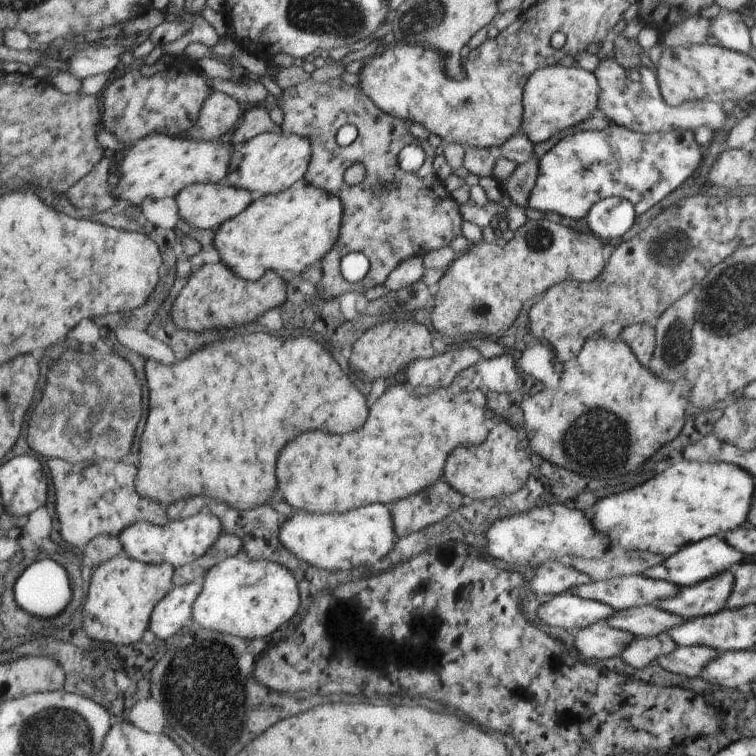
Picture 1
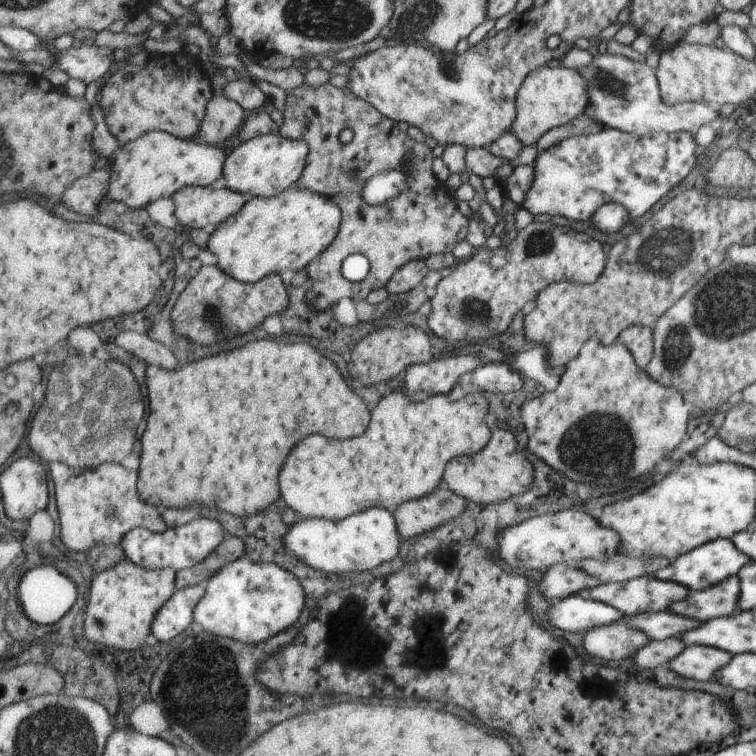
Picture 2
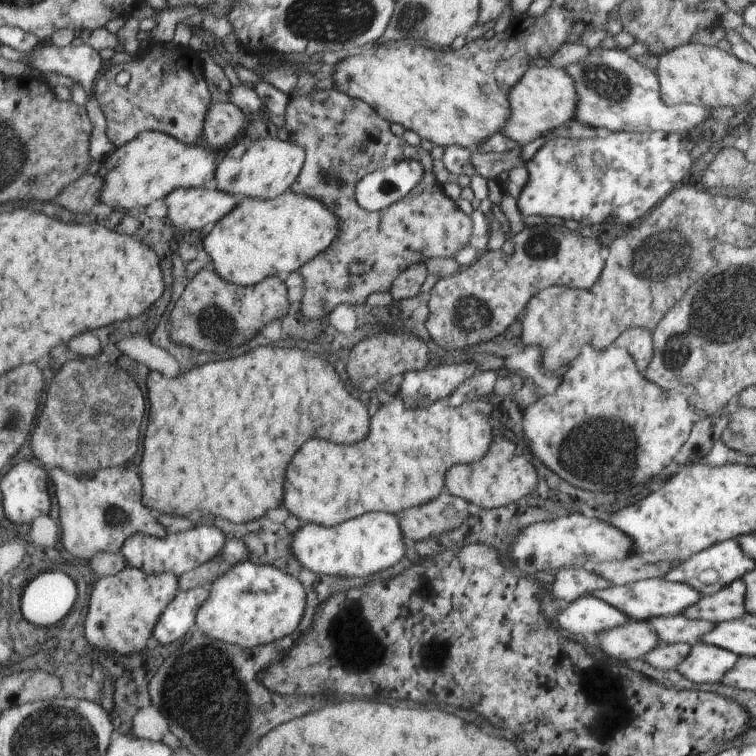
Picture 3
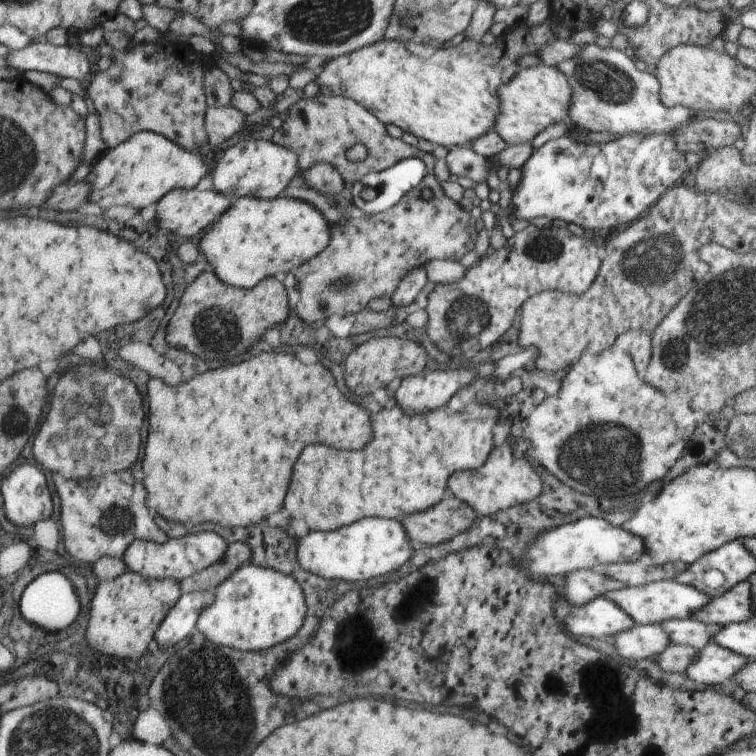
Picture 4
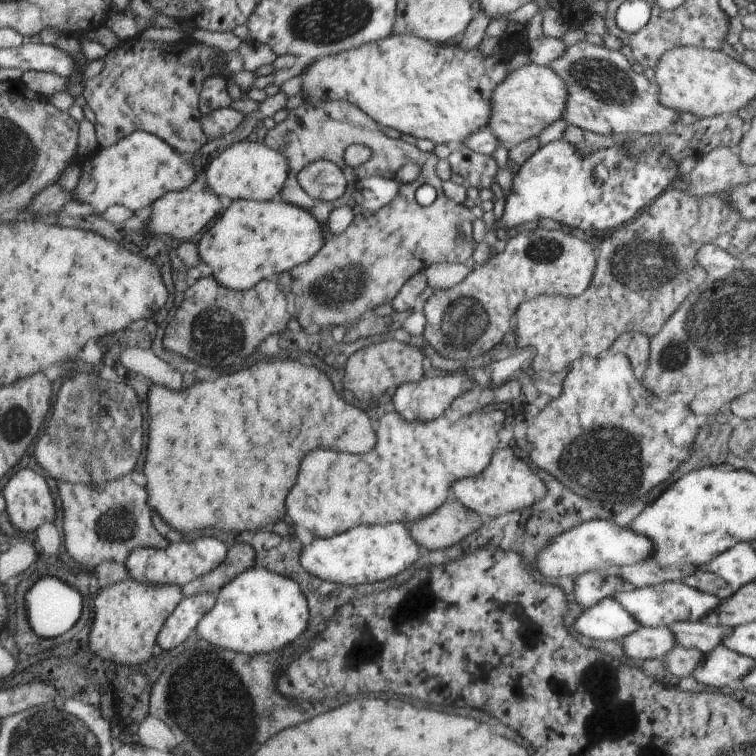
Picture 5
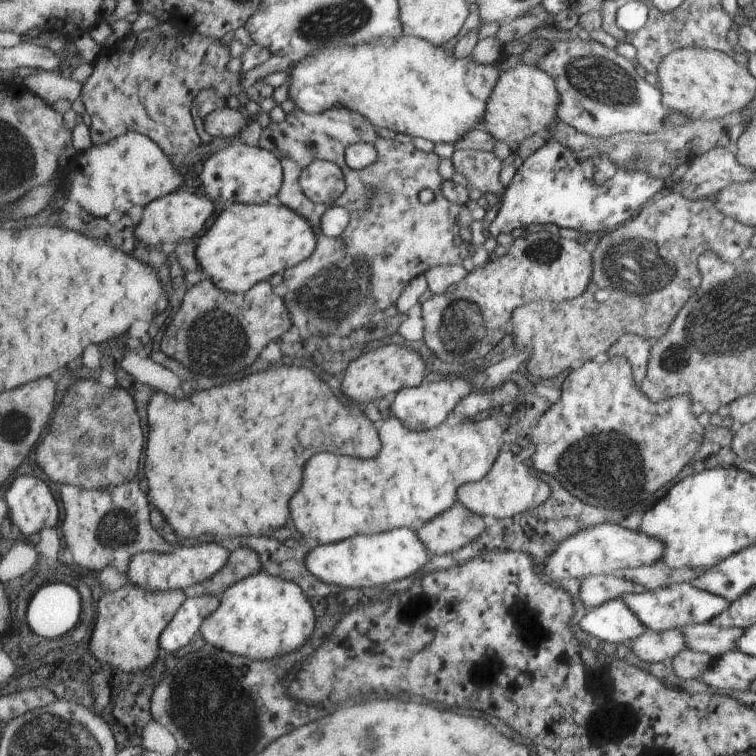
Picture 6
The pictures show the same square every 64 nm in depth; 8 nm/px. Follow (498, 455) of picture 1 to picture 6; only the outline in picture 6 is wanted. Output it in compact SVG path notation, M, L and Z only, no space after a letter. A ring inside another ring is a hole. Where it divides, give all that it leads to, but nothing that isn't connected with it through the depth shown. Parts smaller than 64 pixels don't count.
M502 450L502 454L497 458L497 462L490 469L488 476L482 478L480 482L460 486L456 490L456 496L458 496L460 503L468 508L468 510L476 514L482 514L483 517L490 518L493 522L516 517L517 514L526 513L529 510L534 510L544 505L552 496L552 488L546 481L540 482L540 480L532 478L528 472L526 472L526 476L528 476L526 482L522 482L522 486L518 486L518 490L512 490L512 488L504 490L504 488L508 488L508 480L510 480L510 476L512 476L514 470L522 472L524 468L522 466L514 468L512 452Z

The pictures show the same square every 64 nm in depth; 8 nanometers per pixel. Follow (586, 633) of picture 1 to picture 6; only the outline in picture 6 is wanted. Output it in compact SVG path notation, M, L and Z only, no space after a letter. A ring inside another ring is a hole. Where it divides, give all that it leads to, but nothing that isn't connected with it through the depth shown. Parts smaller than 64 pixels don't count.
M647 629L641 637L634 638L629 646L640 660L651 663L670 664L680 652L688 650L684 632L679 629L666 632L654 632L652 629Z

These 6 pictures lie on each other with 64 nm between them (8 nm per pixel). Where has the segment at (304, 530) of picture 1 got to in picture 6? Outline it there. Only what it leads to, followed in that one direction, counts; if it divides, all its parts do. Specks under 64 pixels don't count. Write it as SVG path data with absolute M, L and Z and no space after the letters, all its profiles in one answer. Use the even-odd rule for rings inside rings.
M411 528L390 530L376 534L358 534L344 542L318 545L306 555L305 564L309 570L330 585L360 590L376 586L385 587L404 581L406 576L416 572L428 562L424 543Z

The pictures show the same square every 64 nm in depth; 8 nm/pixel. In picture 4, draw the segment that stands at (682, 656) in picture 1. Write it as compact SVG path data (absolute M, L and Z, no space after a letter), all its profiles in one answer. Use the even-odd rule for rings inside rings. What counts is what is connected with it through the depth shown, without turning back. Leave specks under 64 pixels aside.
M712 641L704 649L697 650L697 656L684 673L696 684L721 688L729 685L748 665L749 659L745 655L728 650Z

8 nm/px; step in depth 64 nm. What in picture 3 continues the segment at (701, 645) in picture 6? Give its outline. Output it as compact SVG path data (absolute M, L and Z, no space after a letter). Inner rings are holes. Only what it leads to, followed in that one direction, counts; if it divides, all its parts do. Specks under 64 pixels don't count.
M682 615L660 616L647 622L652 624L662 644L688 643L692 646L700 645L706 634L714 630L715 625L712 622L689 619Z

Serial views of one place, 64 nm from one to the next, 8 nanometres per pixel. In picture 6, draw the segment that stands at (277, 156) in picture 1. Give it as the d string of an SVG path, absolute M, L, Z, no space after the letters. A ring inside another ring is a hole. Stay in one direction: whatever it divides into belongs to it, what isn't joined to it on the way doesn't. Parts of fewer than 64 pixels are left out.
M237 140L208 156L203 164L201 178L206 194L214 202L223 205L233 202L264 204L275 201L278 191L281 190L284 172L280 160L272 152Z

